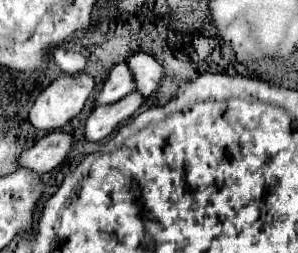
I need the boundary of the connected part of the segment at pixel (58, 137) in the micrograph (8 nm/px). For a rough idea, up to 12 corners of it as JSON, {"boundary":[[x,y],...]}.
{"boundary":[[49,132],[19,156],[19,166],[41,174],[67,160],[73,134]]}

